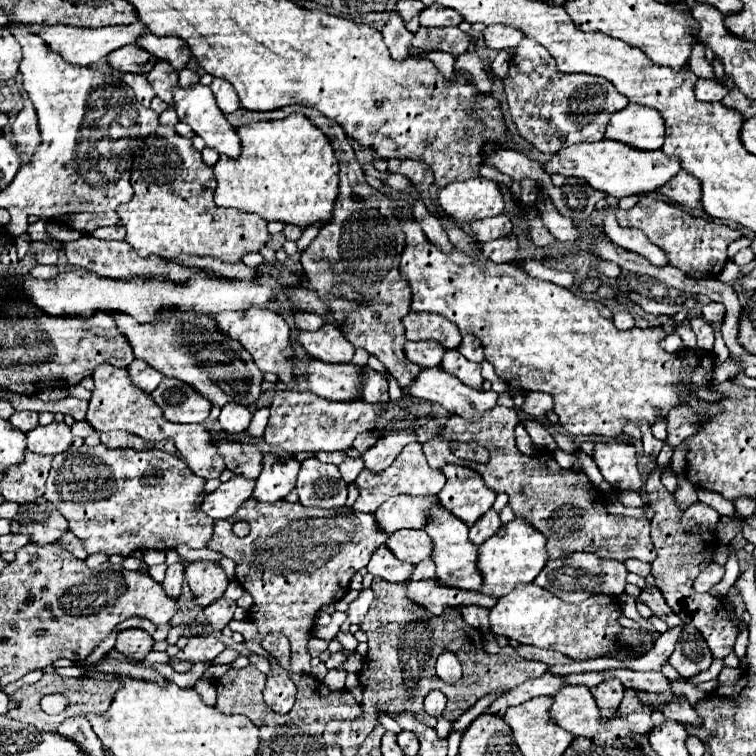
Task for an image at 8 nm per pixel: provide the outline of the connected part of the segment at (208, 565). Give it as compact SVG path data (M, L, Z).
M207 560L191 562L185 568L185 576L193 592L195 604L199 606L209 606L213 600L221 598L229 584L225 570L217 562L207 562Z

